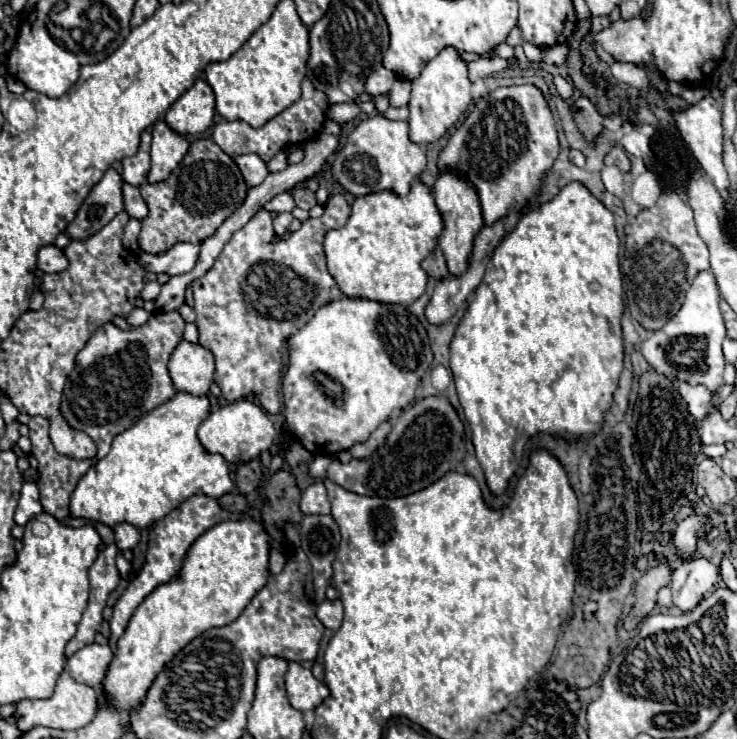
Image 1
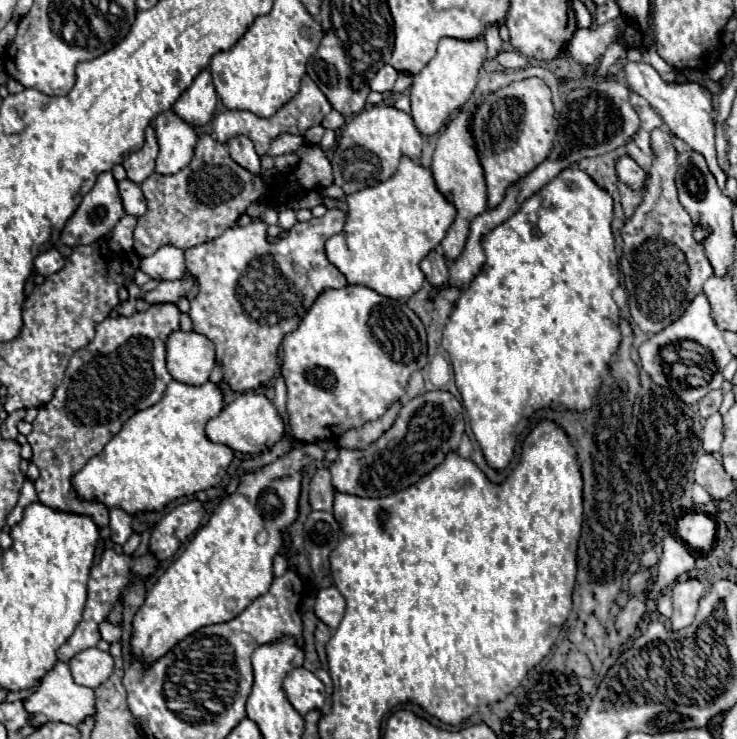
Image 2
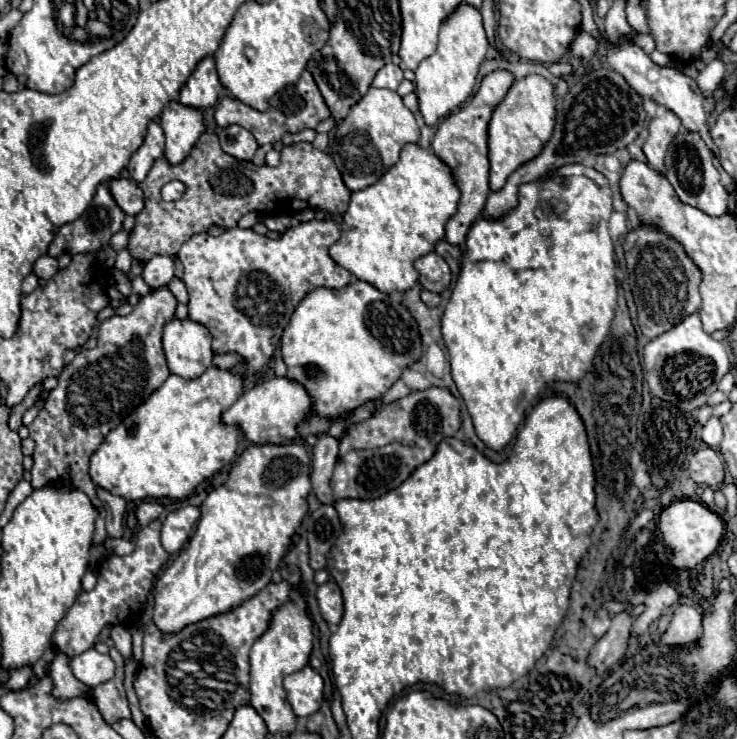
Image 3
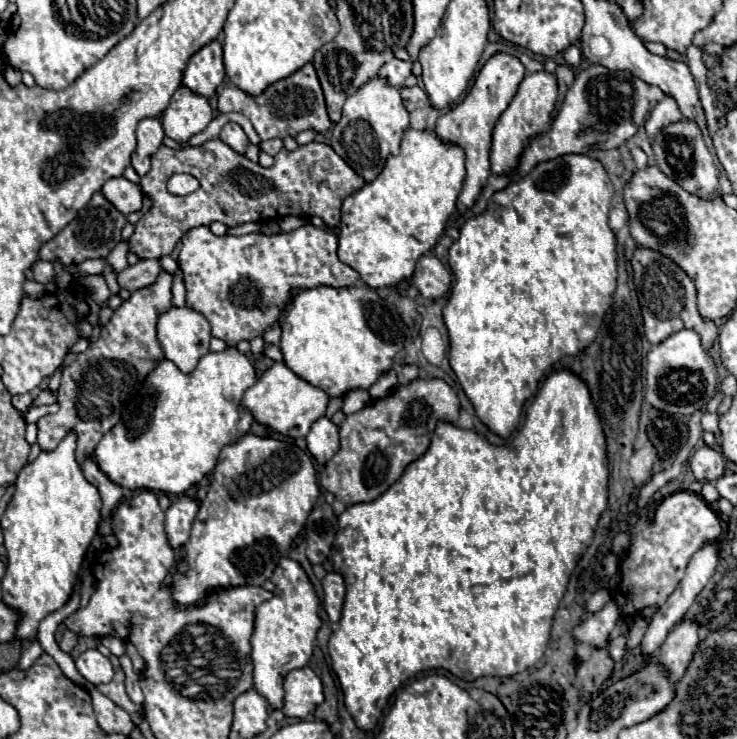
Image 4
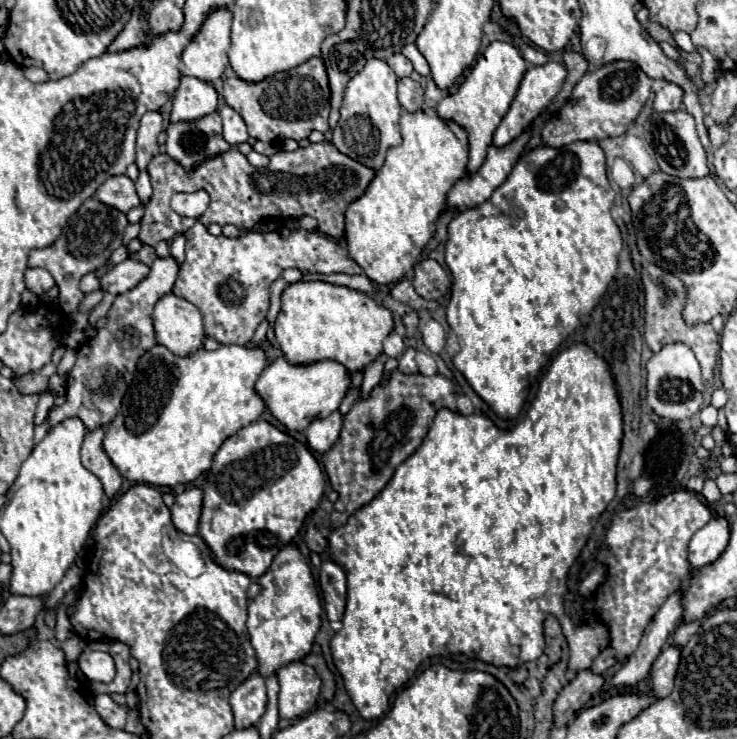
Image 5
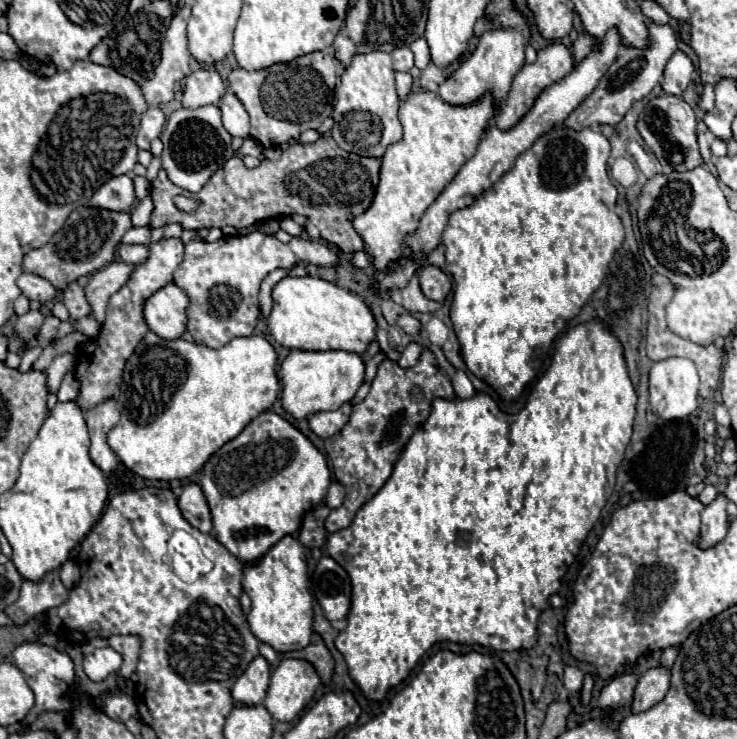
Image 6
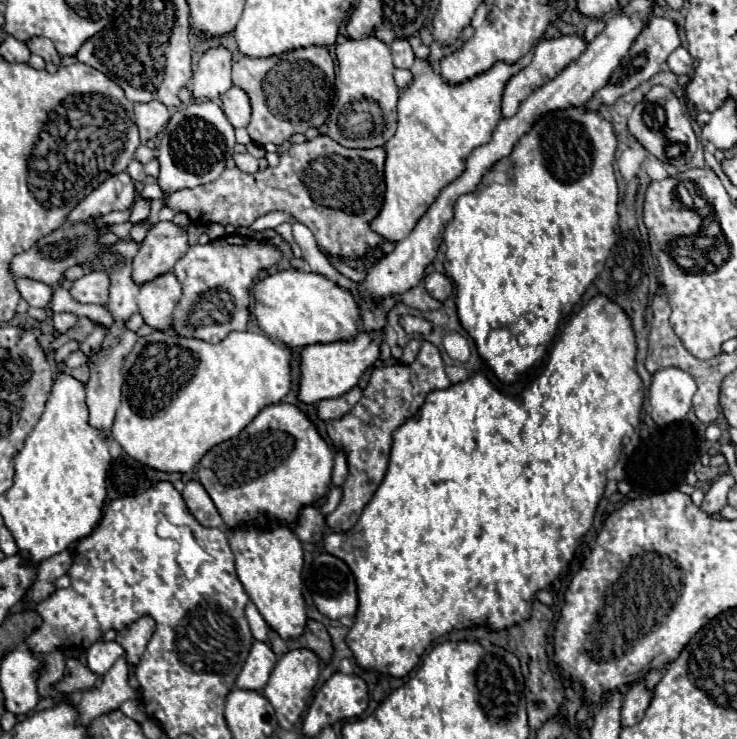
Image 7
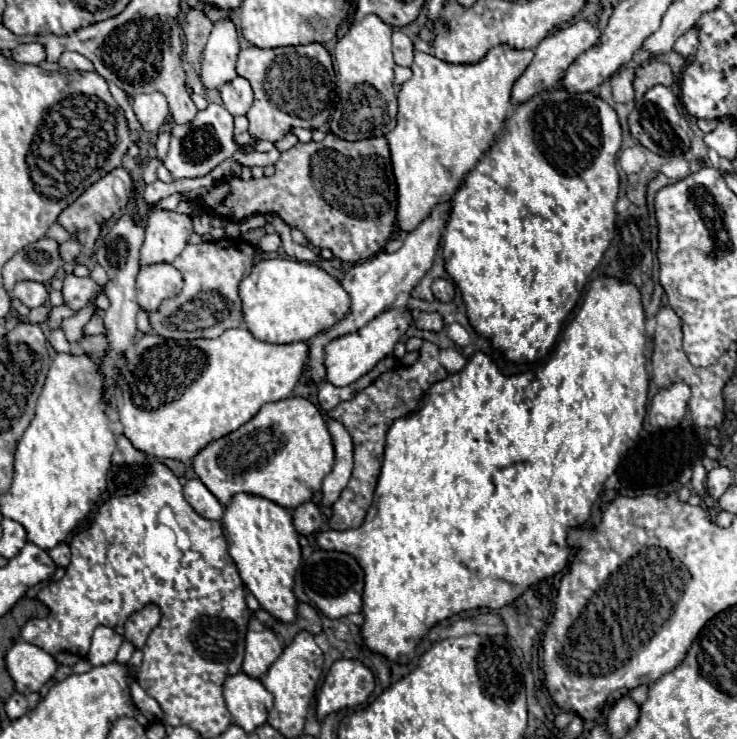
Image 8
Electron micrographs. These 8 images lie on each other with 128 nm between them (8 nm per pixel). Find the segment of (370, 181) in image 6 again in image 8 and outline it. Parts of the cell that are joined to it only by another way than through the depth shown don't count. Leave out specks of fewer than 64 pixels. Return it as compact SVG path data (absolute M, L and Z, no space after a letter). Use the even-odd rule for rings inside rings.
M328 134L322 142L298 142L294 148L280 154L274 176L242 180L232 176L214 184L212 190L196 196L204 212L240 222L254 214L276 214L286 224L302 228L314 248L328 248L342 262L364 262L384 250L396 222L396 182L390 166L390 150L386 138L368 138L360 142L346 142Z

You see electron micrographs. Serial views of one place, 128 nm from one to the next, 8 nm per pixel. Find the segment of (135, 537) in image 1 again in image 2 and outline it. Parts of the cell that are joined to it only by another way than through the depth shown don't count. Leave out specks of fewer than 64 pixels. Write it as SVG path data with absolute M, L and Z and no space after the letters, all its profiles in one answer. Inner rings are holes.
M110 510L110 532L114 544L126 544L132 534L132 518L124 510Z

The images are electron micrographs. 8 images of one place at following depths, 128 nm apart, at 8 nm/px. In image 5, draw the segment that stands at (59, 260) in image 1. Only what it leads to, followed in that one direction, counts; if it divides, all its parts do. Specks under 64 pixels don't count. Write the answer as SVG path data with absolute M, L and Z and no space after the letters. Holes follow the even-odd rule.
M28 268L24 274L24 280L26 280L26 288L30 288L38 296L48 292L56 284L52 274L46 268Z

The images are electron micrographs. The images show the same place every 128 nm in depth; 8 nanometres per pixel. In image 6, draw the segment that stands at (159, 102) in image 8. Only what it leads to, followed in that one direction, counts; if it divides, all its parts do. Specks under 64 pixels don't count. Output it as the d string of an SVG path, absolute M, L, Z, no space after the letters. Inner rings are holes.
M156 106L148 108L142 114L142 124L140 124L140 130L138 130L138 136L136 136L138 148L140 150L150 150L150 142L160 136L164 124L166 124L166 118L164 118L162 110L156 108Z

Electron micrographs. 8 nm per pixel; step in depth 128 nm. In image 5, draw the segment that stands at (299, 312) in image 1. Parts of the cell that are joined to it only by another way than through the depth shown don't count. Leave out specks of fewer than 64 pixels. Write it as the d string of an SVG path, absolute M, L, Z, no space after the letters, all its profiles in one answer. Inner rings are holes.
M196 222L188 232L186 232L186 248L188 248L188 256L184 260L184 264L180 266L178 272L178 280L174 284L174 294L192 302L204 318L204 330L206 336L218 340L220 344L248 344L252 340L254 330L258 328L258 324L266 318L266 312L270 308L270 286L276 282L276 278L286 270L286 268L296 268L302 274L362 274L362 268L358 264L354 264L348 258L348 252L344 248L344 244L340 244L338 240L332 240L316 230L308 232L308 230L294 230L290 232L288 238L282 238L278 232L248 232L242 234L240 238L226 238L226 236L212 236L208 232L208 228L200 222Z

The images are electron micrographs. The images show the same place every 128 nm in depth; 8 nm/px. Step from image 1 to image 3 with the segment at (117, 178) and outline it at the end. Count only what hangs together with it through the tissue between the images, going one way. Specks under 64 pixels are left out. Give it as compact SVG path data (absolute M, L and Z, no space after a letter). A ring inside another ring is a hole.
M108 182L100 184L96 194L94 194L94 200L88 208L88 212L84 212L80 218L76 218L74 222L68 222L64 224L56 238L52 240L50 248L48 248L48 254L50 256L60 256L62 252L70 252L70 254L78 254L78 252L98 252L102 246L108 244L110 236L116 234L120 228L122 228L122 222L124 222L124 212L118 208L118 204L114 202L112 194L110 194L110 188L108 188Z

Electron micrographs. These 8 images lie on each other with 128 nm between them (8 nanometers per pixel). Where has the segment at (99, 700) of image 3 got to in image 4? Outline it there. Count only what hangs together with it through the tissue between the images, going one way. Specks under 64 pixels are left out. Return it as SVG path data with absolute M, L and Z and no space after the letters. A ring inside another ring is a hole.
M110 656L110 660L112 660L112 666L114 666L114 670L116 670L114 680L108 682L108 684L100 684L98 690L100 690L104 696L108 696L116 706L124 708L124 710L130 714L130 718L140 718L140 720L142 720L142 708L136 706L136 704L128 698L128 694L126 694L126 690L124 690L124 672L122 672L122 668L120 668L118 658L116 658L116 656Z

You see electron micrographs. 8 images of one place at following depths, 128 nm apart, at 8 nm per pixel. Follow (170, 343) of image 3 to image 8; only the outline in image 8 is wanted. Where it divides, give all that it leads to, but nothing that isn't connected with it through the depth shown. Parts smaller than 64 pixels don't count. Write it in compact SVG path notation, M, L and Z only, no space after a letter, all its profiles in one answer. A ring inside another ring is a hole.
M172 264L142 266L136 278L138 304L144 312L156 312L160 304L172 296L178 296L182 288L182 276Z

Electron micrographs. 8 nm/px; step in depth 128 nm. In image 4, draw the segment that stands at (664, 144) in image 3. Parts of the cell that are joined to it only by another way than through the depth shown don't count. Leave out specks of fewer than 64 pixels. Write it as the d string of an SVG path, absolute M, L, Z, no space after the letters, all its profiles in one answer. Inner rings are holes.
M664 96L664 100L654 106L654 110L650 112L650 116L646 120L646 136L648 136L648 140L654 140L656 134L662 132L668 124L674 124L674 122L680 122L680 120L682 120L682 114L680 114L674 98Z

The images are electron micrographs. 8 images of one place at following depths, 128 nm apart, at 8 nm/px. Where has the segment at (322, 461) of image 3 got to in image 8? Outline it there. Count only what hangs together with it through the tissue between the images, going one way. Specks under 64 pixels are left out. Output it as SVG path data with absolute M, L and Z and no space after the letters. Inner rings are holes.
M322 384L320 392L318 392L318 400L320 400L320 406L330 412L332 408L336 408L336 404L344 402L344 400L350 400L352 398L352 388L346 386L346 388L336 388L332 384Z

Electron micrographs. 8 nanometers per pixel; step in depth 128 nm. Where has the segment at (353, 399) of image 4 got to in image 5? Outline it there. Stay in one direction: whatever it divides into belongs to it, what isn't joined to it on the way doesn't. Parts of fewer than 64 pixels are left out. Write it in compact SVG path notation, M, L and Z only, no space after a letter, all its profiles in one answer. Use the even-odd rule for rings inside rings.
M382 354L374 364L370 364L366 370L364 370L364 380L362 380L362 386L360 386L360 400L366 400L372 392L372 388L380 382L380 376L382 376L382 368L384 368L384 362L386 362L386 356Z

